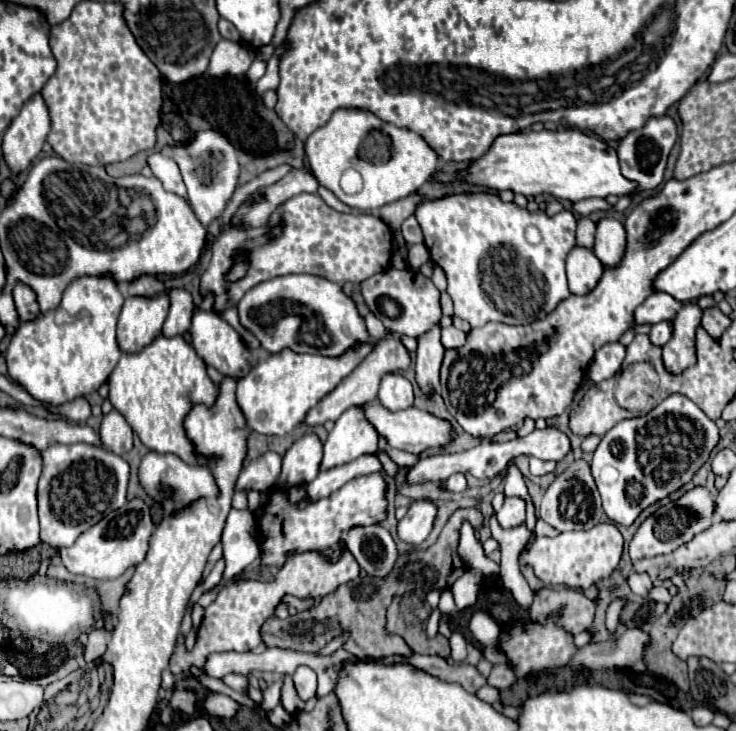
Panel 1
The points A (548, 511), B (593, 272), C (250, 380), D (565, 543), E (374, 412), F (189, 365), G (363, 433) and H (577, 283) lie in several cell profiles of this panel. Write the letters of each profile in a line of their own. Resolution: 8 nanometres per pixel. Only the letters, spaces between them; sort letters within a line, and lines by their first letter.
A
B H
C
D
E
F
G

